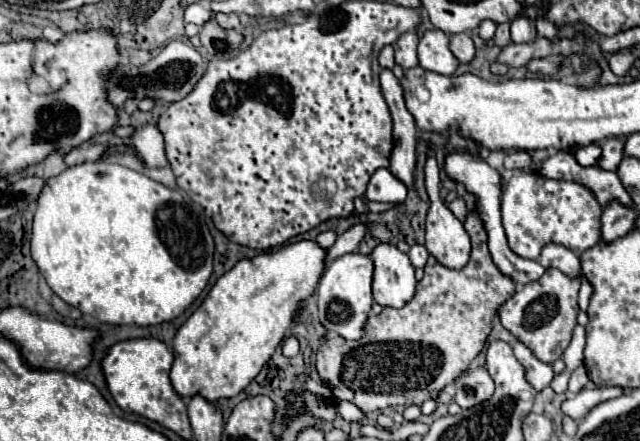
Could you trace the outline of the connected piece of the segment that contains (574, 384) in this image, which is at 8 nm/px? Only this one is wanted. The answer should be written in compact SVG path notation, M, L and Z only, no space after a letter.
M578 367L578 369L572 373L572 377L570 377L568 391L570 391L570 393L578 393L580 389L584 389L584 387L586 387L586 383L588 383L588 381L590 381L590 379L588 379L586 369L584 369L584 367Z

